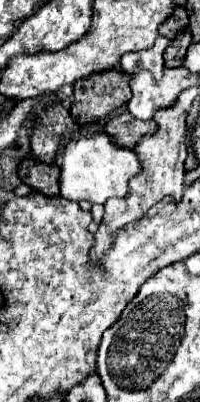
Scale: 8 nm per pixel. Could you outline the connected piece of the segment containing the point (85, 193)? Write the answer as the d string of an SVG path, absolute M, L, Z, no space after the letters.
M95 134L91 138L77 138L71 140L63 154L61 164L61 196L67 200L87 200L91 204L105 204L109 198L119 196L125 198L129 190L129 180L139 174L141 162L133 150L123 146L115 146L107 134Z

